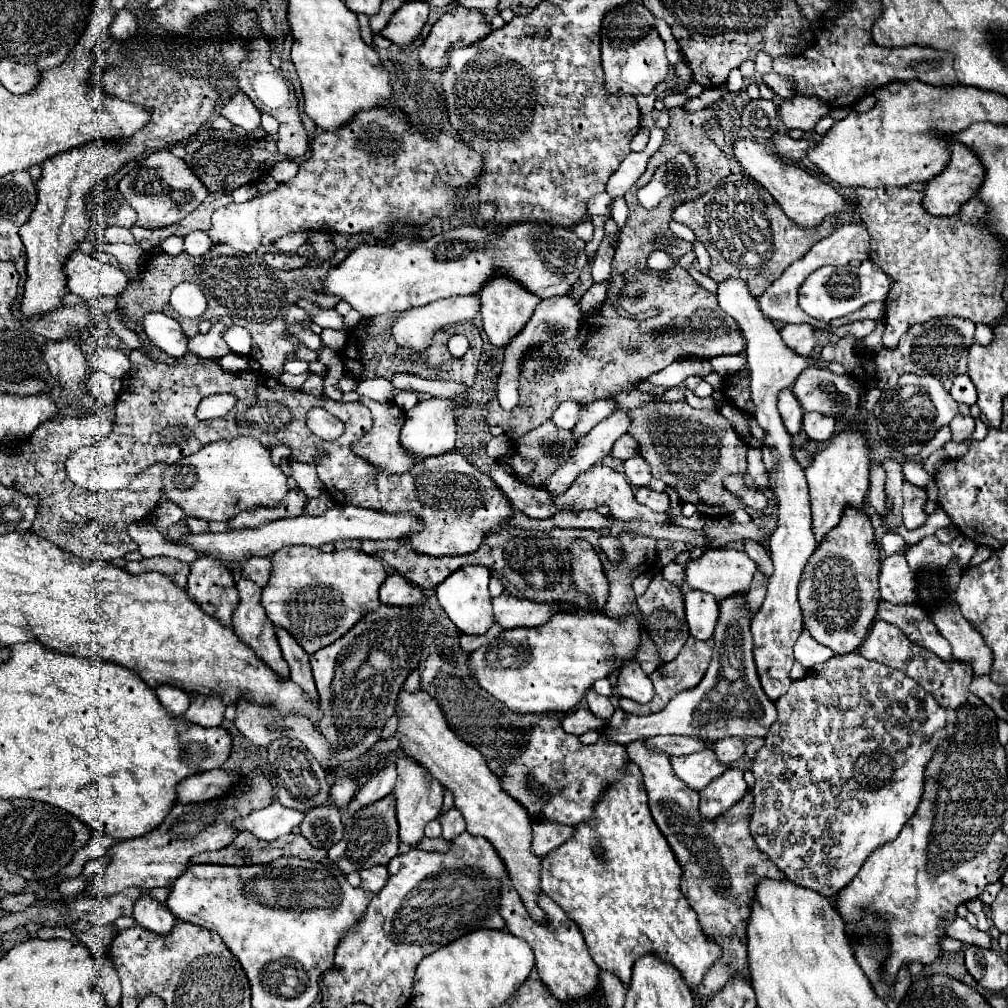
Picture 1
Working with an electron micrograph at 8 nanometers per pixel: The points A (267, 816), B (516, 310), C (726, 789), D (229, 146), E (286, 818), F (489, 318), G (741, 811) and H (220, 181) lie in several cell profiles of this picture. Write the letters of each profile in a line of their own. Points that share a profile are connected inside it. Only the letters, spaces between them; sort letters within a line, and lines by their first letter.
A E
B F
C
D H
G

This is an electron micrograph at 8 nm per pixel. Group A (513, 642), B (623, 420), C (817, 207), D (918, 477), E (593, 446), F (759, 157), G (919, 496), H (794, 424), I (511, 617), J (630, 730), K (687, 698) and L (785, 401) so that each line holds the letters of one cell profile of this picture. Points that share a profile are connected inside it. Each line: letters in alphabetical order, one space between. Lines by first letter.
A
B E
C F
D
G
H L
I
J K

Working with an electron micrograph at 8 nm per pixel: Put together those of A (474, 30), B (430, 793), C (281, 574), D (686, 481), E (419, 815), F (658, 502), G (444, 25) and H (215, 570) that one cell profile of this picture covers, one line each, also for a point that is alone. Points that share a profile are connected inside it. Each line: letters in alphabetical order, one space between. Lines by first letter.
A G
B E
C
D
F
H

